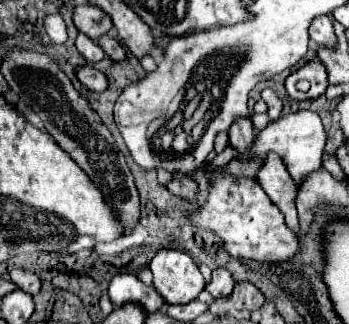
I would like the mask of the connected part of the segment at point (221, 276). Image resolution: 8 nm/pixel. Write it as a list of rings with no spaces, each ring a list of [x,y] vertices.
[[[216,268],[212,270],[212,280],[206,284],[206,290],[214,296],[214,298],[224,298],[230,296],[234,288],[234,280],[230,276],[230,272],[226,268]]]

